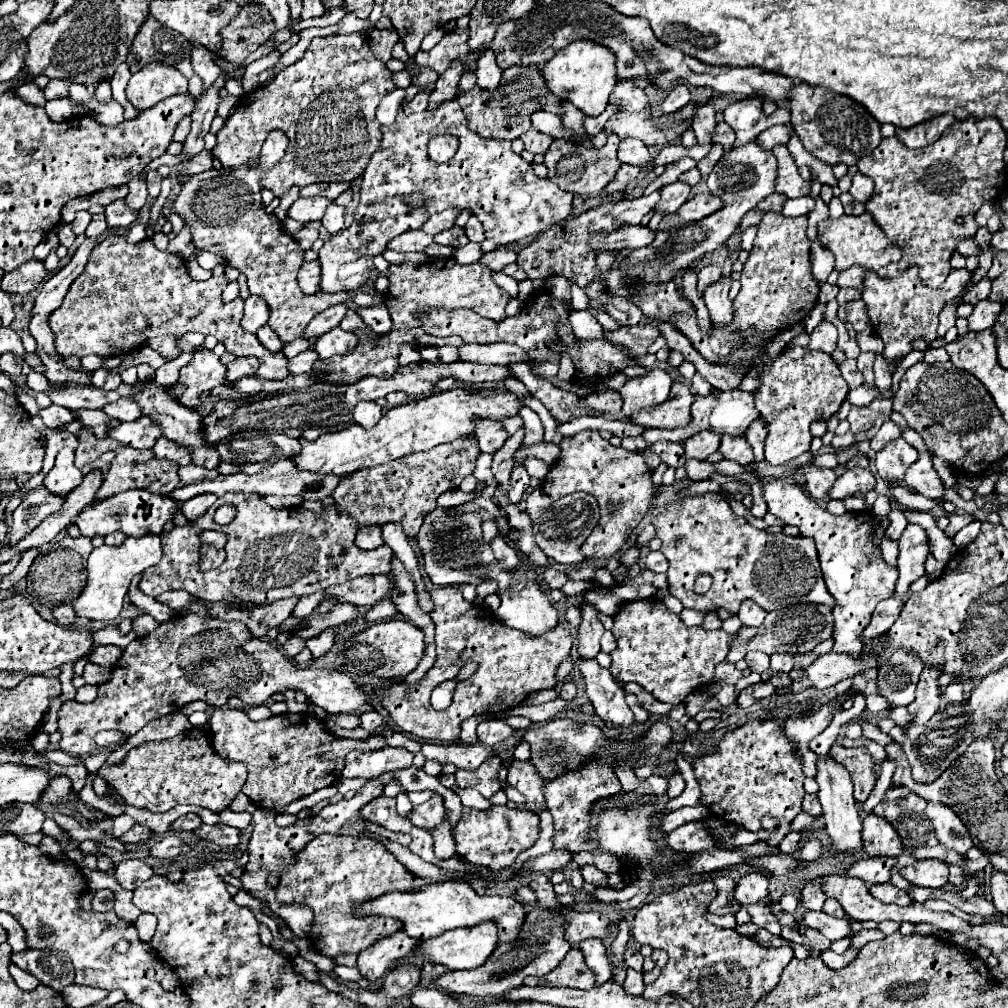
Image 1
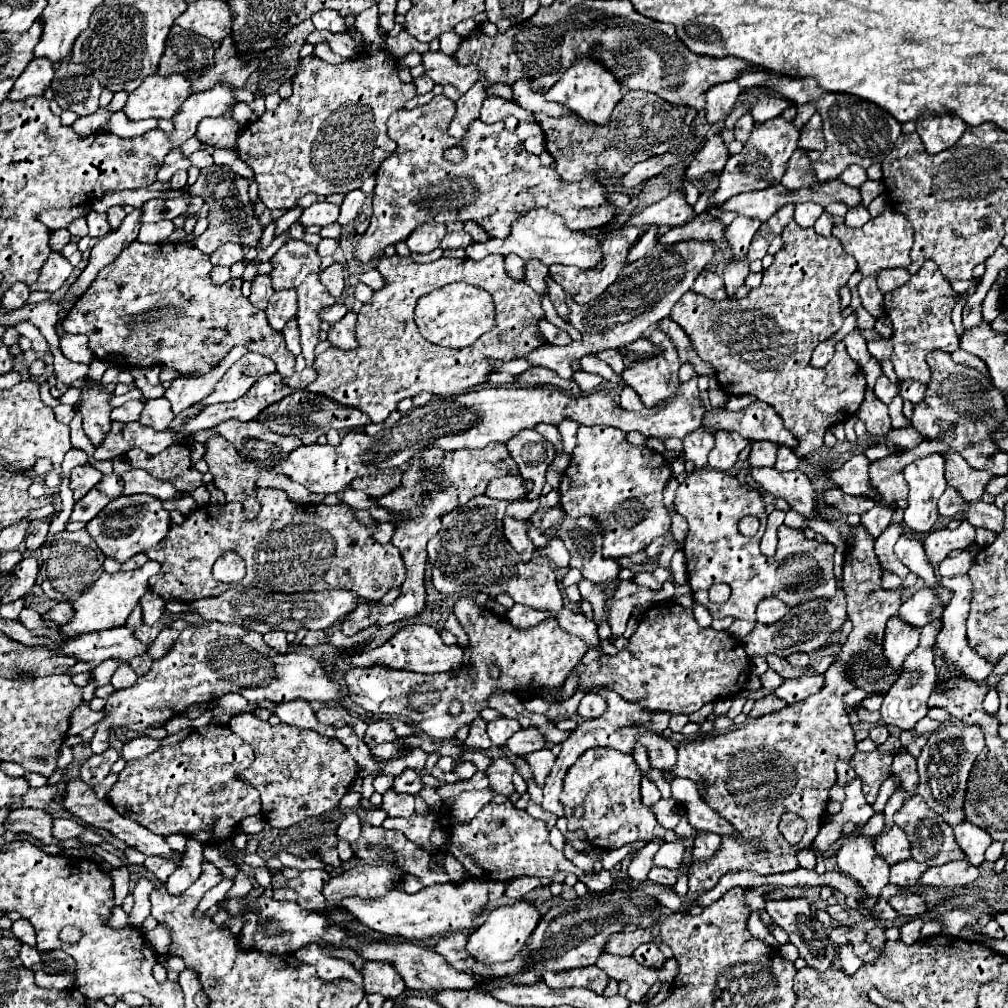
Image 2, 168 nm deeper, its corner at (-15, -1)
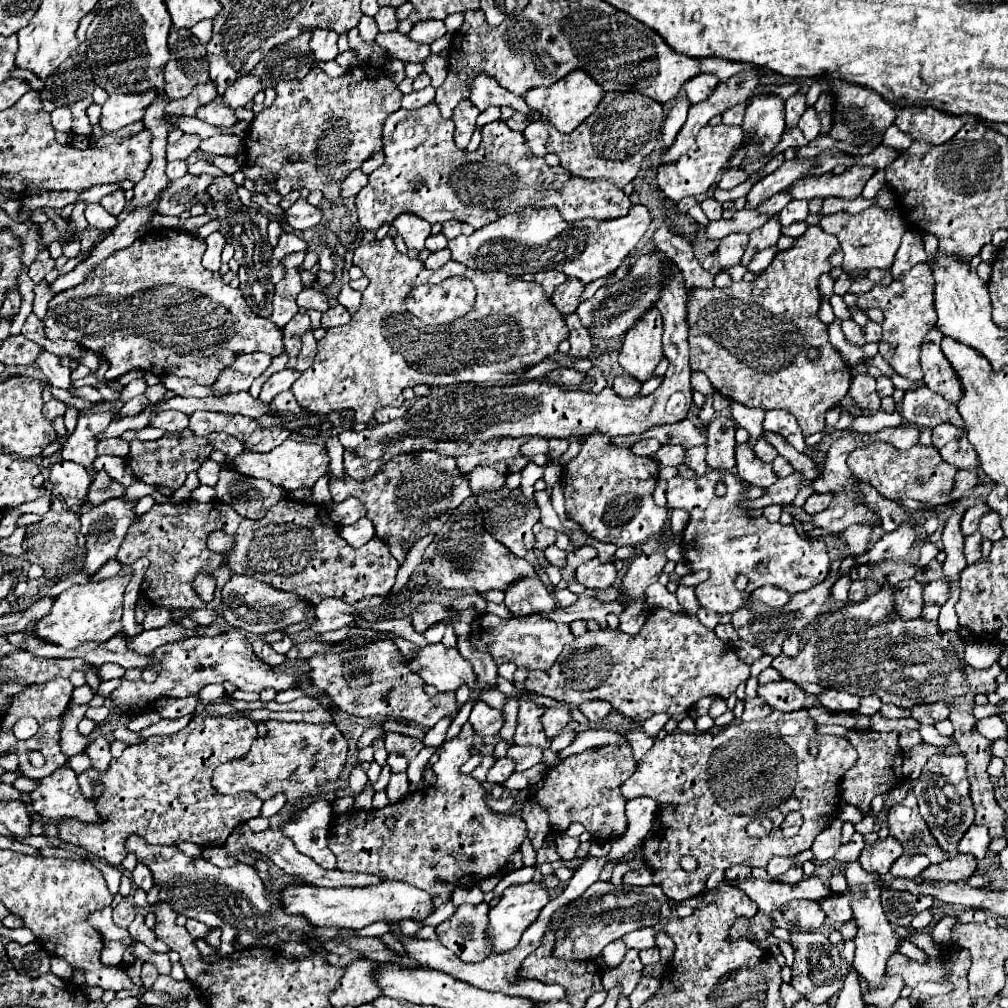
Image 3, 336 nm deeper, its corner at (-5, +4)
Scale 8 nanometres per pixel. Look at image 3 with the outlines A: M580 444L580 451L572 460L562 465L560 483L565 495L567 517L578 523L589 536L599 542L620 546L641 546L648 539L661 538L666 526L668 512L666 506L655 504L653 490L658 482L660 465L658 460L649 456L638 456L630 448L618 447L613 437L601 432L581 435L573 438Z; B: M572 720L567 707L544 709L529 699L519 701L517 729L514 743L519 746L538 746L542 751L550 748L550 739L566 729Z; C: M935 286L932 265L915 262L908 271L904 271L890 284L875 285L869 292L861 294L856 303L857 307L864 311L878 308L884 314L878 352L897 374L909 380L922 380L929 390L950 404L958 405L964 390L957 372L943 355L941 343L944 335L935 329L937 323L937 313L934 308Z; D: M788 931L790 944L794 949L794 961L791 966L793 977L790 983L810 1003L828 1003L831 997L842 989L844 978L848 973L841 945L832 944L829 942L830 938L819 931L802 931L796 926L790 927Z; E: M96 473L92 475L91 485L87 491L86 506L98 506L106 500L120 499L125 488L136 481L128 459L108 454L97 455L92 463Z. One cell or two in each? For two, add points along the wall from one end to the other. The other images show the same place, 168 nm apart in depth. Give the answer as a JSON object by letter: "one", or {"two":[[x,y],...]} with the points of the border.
{"A":"one","B":{"two":[[546,710],[540,716],[539,721],[543,733],[549,739]]},"C":{"two":[[934,327],[924,336],[919,349],[918,357],[923,372],[922,379]]},"D":"one","E":{"two":[[96,472],[105,470],[114,479],[126,486]]}}

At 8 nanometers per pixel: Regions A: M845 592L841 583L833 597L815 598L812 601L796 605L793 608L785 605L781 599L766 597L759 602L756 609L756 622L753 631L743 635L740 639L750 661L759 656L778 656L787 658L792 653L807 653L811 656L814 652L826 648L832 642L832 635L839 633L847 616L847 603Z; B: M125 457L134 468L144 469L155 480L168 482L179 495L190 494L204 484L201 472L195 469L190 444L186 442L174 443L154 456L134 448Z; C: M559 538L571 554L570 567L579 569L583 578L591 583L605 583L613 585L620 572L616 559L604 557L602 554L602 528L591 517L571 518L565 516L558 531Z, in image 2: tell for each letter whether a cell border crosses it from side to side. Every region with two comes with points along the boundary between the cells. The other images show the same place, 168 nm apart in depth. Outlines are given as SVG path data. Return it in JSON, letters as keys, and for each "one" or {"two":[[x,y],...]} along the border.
{"A":{"two":[[790,608],[781,618],[773,622],[756,622]]},"B":"one","C":"one"}

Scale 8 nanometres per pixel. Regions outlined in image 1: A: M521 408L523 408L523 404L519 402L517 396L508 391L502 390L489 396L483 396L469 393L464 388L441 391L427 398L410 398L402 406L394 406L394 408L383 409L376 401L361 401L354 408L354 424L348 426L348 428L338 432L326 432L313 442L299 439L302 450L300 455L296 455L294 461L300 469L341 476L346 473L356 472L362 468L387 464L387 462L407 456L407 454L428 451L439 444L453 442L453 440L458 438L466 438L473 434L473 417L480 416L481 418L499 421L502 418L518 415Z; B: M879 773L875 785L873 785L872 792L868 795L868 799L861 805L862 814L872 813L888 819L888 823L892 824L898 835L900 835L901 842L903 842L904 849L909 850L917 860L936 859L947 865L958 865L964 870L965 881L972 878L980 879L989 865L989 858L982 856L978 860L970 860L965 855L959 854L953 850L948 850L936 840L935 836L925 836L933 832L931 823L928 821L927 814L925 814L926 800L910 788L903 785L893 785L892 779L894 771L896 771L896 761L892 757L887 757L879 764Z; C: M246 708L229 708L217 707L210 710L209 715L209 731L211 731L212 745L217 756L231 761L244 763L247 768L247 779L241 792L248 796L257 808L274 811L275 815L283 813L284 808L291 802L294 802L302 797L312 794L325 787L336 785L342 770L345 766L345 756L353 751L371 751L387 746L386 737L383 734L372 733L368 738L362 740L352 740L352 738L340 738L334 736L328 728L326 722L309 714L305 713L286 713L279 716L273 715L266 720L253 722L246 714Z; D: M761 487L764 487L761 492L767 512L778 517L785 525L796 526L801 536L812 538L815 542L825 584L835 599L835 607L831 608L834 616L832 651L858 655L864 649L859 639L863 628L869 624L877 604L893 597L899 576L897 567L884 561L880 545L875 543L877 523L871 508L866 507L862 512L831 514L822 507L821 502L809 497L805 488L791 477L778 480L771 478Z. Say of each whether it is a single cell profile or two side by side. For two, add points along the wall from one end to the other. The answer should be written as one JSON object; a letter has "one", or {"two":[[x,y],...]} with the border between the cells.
{"A":{"two":[[385,409],[376,423],[368,428],[359,423],[354,423]]},"B":{"two":[[892,785],[887,788],[883,798],[873,810]]},"C":"one","D":"one"}

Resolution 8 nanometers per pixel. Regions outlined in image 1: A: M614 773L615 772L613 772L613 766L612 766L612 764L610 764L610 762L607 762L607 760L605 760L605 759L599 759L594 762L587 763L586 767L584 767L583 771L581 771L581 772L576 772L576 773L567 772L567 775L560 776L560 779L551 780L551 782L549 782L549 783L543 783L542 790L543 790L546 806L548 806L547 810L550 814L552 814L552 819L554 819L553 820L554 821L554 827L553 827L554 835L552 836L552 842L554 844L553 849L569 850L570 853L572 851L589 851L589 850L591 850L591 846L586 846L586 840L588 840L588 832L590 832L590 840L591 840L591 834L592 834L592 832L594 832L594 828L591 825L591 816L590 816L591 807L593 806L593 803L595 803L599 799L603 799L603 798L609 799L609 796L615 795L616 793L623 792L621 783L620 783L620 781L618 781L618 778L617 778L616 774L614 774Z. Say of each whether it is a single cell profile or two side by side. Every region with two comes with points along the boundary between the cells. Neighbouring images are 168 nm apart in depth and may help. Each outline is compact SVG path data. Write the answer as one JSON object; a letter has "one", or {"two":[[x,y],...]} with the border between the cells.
{"A":"one"}

